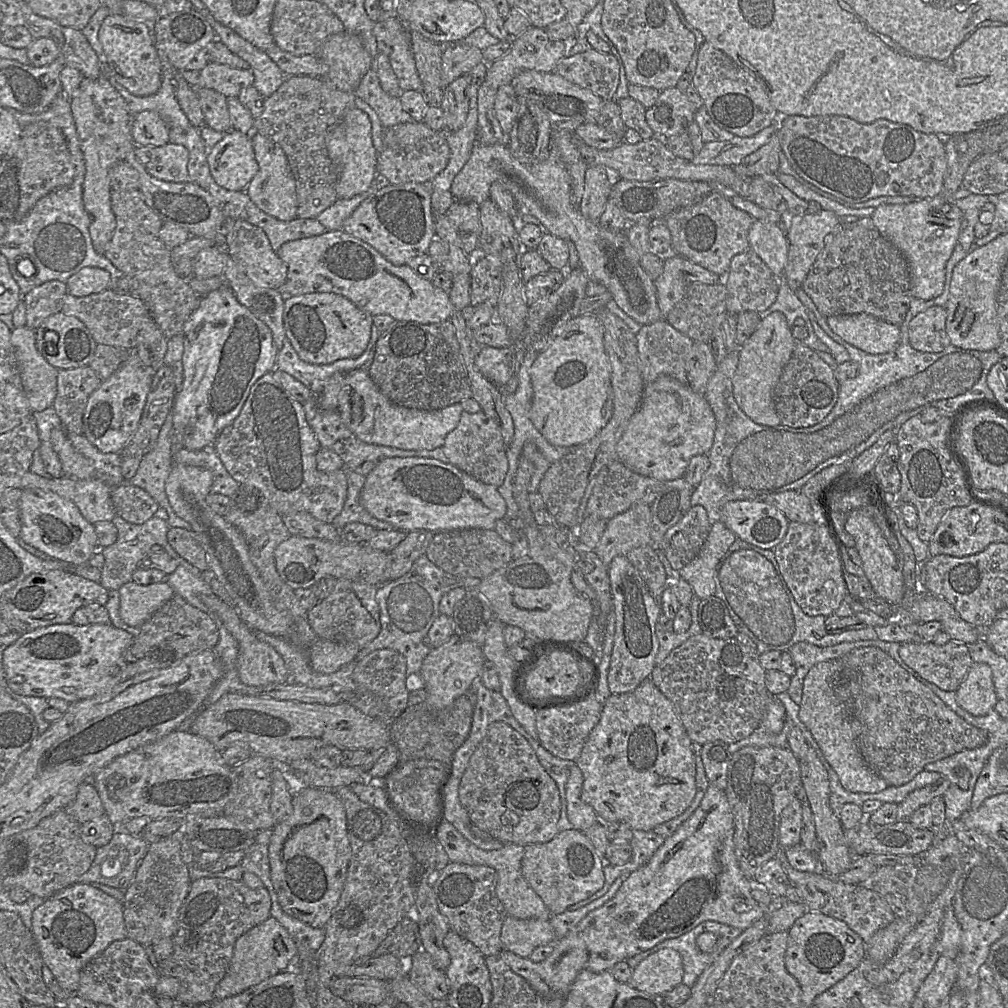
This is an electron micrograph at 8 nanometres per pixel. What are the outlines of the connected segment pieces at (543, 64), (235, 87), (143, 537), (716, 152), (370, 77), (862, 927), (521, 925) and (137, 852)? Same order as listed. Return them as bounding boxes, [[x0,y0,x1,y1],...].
[[486,25,565,89],[195,62,254,97],[99,515,202,590],[691,119,780,167],[354,69,415,128],[775,847,896,943],[501,915,555,958],[79,828,149,891]]

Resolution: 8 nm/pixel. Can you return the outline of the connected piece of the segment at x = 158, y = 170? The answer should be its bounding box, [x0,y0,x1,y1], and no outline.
[135,142,188,182]

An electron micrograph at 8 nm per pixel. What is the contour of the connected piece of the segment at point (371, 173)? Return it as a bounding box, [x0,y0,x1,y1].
[326,107,378,199]

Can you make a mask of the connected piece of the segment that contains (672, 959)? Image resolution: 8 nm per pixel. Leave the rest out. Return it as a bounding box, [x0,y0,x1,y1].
[628,948,683,997]

